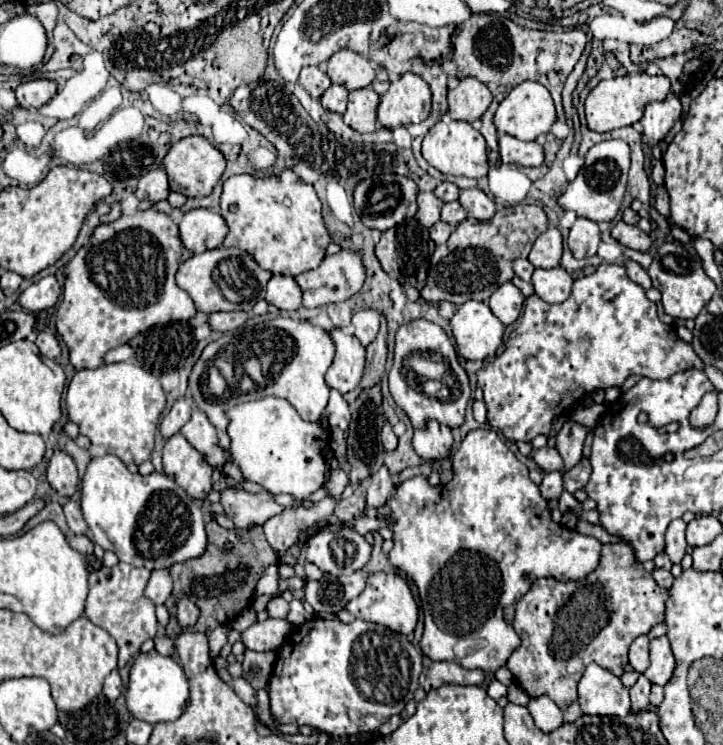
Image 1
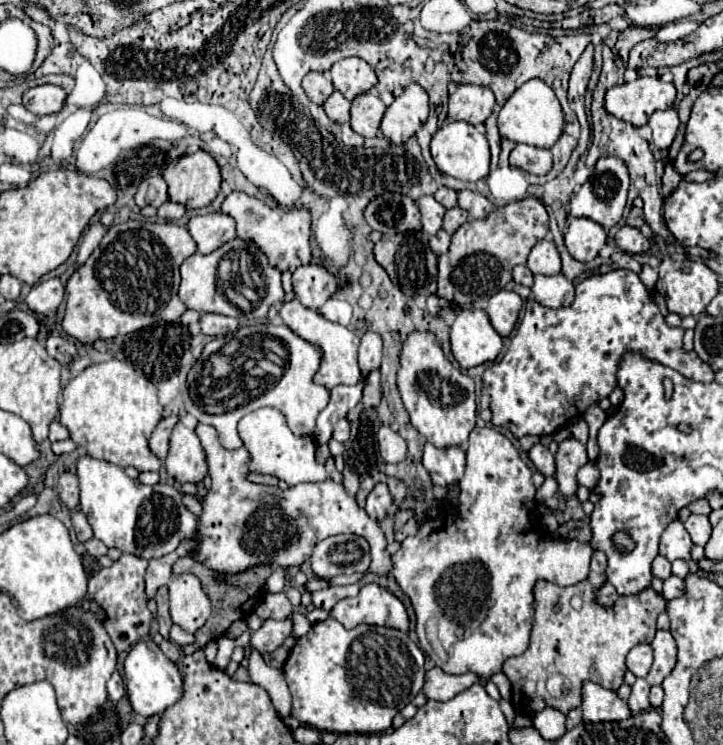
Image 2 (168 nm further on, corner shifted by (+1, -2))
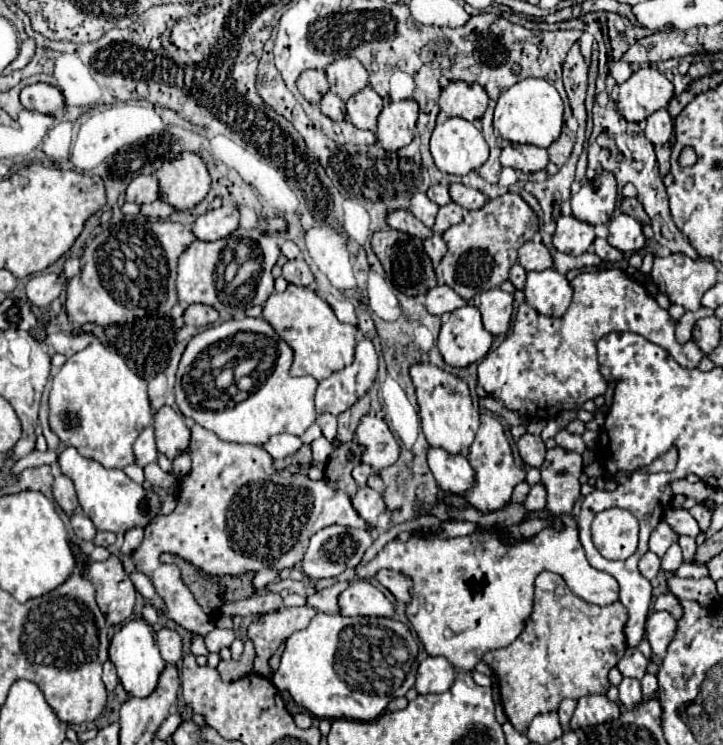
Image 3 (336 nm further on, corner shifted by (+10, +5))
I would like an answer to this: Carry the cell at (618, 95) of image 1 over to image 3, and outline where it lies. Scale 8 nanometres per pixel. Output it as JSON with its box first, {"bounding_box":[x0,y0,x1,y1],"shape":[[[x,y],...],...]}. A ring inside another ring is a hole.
{"bounding_box":[616,68,674,122],"shape":[[[640,68],[618,86],[616,106],[628,122],[642,122],[660,108],[666,108],[674,96],[672,82],[656,68]]]}

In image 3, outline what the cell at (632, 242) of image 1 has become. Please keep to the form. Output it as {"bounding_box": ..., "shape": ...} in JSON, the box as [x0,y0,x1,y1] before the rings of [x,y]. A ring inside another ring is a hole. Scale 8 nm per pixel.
{"bounding_box":[608,212,646,252],"shape":[[[618,212],[610,220],[610,234],[608,244],[622,250],[622,252],[638,252],[644,246],[646,238],[642,234],[642,224],[624,212]]]}

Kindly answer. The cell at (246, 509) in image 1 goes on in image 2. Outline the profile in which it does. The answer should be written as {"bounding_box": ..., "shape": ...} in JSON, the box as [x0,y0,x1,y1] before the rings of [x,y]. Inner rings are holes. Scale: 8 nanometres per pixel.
{"bounding_box":[145,423,391,599],"shape":[[[199,423],[195,433],[199,435],[201,445],[207,453],[209,477],[213,481],[209,493],[205,495],[203,513],[199,517],[199,539],[203,539],[203,543],[181,543],[179,551],[173,551],[171,555],[165,555],[159,561],[149,561],[149,569],[145,575],[145,593],[149,599],[155,599],[157,589],[171,579],[171,565],[179,557],[193,553],[195,549],[195,559],[199,559],[207,567],[223,573],[239,573],[247,567],[253,567],[255,563],[271,563],[271,567],[301,565],[311,557],[313,547],[321,539],[339,533],[353,533],[365,537],[371,547],[373,563],[369,571],[379,575],[387,575],[391,571],[391,559],[385,553],[387,541],[383,531],[375,521],[367,517],[363,509],[357,507],[355,497],[347,495],[341,483],[325,479],[321,483],[299,483],[285,491],[277,487],[249,483],[245,479],[249,473],[247,449],[225,449],[219,443],[219,435],[211,425]]]}

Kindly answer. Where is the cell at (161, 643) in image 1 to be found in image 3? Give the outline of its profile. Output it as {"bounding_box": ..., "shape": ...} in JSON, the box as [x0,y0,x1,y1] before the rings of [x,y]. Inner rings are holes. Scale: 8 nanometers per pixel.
{"bounding_box":[156,628,182,664],"shape":[[[162,628],[160,632],[156,632],[156,640],[166,664],[176,664],[182,660],[182,638],[178,632]]]}

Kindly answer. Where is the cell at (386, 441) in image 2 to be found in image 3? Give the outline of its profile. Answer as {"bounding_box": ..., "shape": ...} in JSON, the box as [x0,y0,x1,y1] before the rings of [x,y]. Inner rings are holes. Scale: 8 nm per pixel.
{"bounding_box":[354,416,400,470],"shape":[[[362,416],[354,438],[364,448],[360,460],[372,466],[372,470],[382,470],[398,460],[400,446],[396,442],[396,436],[380,416]]]}

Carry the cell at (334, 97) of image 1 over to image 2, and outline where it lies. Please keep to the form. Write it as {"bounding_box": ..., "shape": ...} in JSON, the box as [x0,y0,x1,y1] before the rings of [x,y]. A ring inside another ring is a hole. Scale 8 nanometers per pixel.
{"bounding_box":[323,91,351,123],"shape":[[[333,91],[331,97],[323,103],[323,109],[333,121],[345,123],[345,121],[349,121],[349,105],[351,105],[349,99],[345,99],[339,91]]]}

